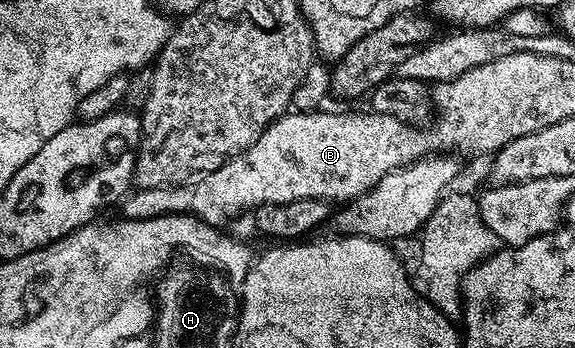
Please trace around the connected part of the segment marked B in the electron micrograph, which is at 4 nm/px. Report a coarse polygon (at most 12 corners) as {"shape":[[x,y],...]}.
{"shape":[[282,114],[208,174],[134,189],[124,217],[221,228],[263,204],[344,204],[434,152],[391,114]]}

